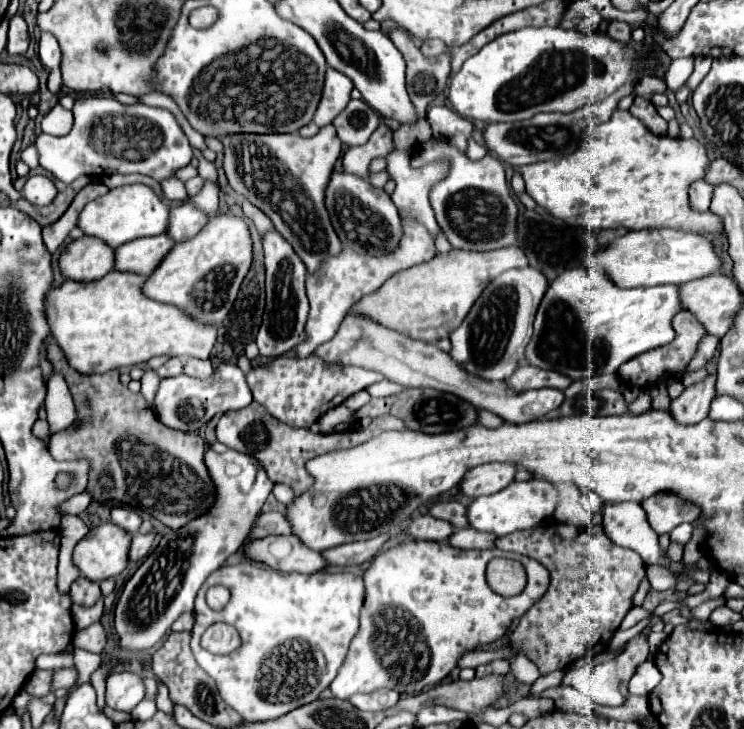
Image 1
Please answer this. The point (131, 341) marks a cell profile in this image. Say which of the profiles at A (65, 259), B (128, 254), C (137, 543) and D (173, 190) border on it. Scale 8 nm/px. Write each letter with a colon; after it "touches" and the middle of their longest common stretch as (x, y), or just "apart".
A: touches (89, 280)
B: touches (130, 271)
C: apart
D: apart

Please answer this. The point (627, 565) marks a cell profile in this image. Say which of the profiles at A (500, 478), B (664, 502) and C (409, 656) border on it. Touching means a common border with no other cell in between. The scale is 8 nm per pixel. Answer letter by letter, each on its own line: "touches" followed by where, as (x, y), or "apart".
A: apart
B: apart
C: touches (539, 563)

